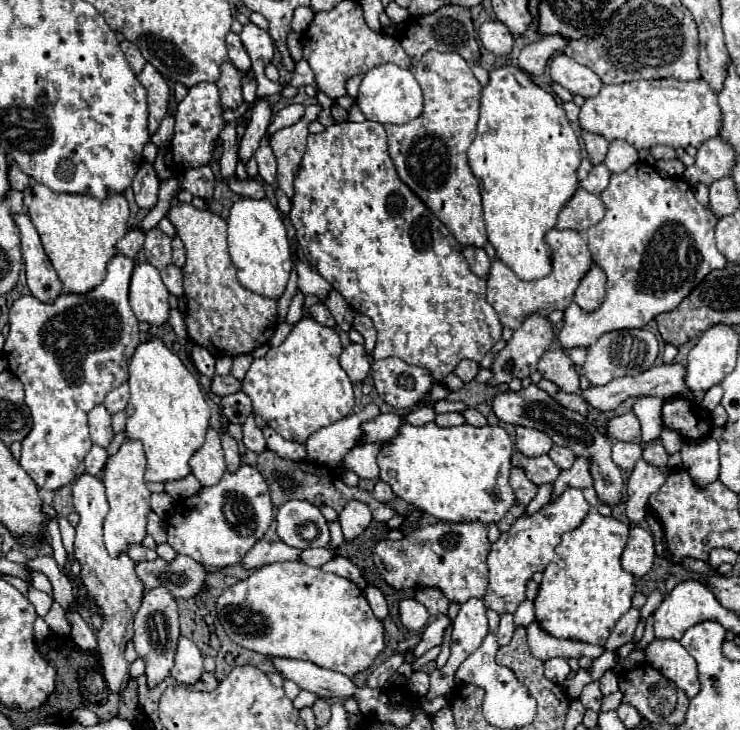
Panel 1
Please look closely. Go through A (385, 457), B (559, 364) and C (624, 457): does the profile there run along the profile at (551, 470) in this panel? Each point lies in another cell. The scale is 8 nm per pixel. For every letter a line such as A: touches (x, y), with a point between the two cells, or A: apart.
A: touches (511, 458)
B: apart
C: apart

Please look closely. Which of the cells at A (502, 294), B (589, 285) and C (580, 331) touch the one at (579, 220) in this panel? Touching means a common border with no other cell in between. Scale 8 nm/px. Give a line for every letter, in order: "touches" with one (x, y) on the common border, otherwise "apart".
A: touches (569, 228)
B: apart
C: touches (603, 215)

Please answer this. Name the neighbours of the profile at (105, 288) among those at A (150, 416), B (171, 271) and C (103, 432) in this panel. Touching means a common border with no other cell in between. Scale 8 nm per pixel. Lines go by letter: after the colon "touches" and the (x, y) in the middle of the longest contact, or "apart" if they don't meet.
A: touches (129, 359)
B: apart
C: touches (88, 424)

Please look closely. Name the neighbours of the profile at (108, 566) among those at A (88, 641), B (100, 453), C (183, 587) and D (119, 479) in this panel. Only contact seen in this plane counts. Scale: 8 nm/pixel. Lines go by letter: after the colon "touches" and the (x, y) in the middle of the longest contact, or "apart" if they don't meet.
A: touches (96, 641)
B: touches (89, 473)
C: touches (138, 578)
D: touches (103, 524)

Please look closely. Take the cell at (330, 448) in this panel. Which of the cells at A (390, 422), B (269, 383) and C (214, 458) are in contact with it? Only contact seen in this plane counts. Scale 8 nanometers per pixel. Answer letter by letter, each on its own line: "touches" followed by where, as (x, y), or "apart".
A: touches (363, 422)
B: touches (325, 426)
C: apart

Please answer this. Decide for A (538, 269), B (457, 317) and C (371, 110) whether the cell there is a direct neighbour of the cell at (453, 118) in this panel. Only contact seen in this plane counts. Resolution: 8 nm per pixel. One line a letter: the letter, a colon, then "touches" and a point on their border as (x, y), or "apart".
A: touches (471, 169)
B: touches (415, 193)
C: touches (422, 102)

